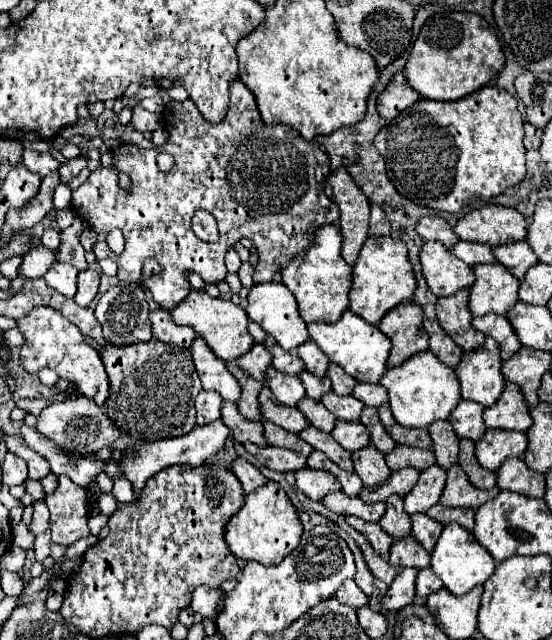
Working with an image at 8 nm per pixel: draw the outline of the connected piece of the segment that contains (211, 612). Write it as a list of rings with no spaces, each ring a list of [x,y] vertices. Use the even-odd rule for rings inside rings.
[[[198,587],[194,593],[192,593],[192,603],[190,603],[190,609],[202,617],[210,617],[214,619],[216,613],[220,611],[220,605],[222,605],[222,589],[212,589],[212,587]]]

